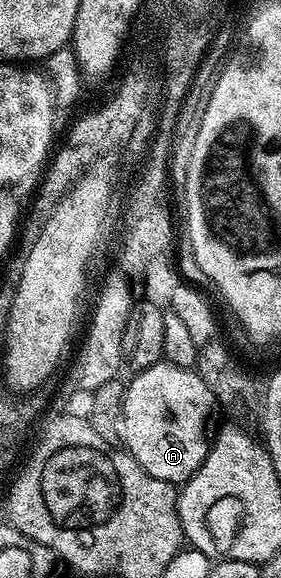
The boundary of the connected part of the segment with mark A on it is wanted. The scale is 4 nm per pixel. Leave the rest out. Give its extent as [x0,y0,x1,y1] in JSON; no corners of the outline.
[122,360,216,484]

